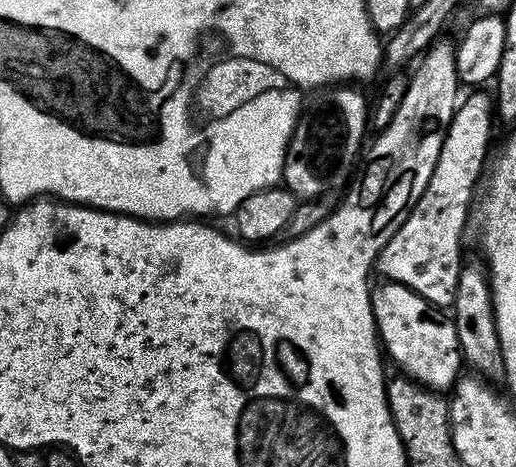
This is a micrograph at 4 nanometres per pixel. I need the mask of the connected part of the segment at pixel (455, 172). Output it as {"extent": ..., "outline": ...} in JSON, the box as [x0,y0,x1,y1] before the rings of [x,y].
{"extent":[377,91,497,303],"outline":[[[487,91],[468,92],[471,94],[460,100],[441,143],[437,167],[433,167],[433,175],[421,199],[417,199],[405,223],[401,223],[393,239],[389,239],[379,253],[377,269],[386,280],[407,285],[432,303],[438,302],[439,289],[447,285],[448,290],[454,291],[457,287],[467,212],[471,209],[471,200],[477,197],[475,184],[479,176],[481,181],[488,164],[487,148],[491,145],[491,124],[497,121],[497,105],[492,94],[490,97],[483,92]]]}

